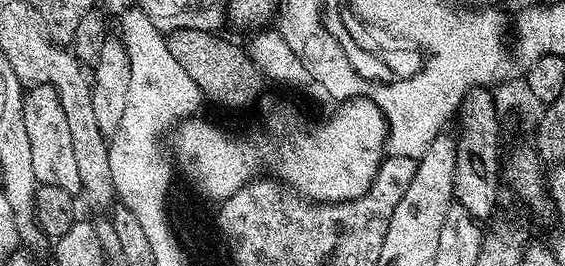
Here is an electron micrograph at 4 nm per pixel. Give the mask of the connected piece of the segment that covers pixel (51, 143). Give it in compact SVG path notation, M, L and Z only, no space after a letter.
M50 85L32 86L26 92L25 129L29 133L29 146L33 153L33 171L44 187L65 189L72 197L82 192L81 173L77 173L77 160L73 153L73 137L69 133L68 118L62 109L57 92Z

